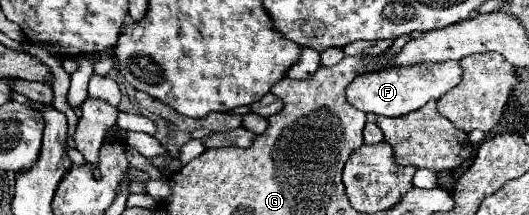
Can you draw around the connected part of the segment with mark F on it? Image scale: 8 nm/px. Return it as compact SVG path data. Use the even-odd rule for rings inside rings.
M443 62L443 64L421 64L407 66L405 70L379 70L369 72L361 78L355 78L349 84L347 98L353 106L363 112L373 112L379 116L405 116L431 100L439 100L451 88L461 82L461 66L459 62Z

